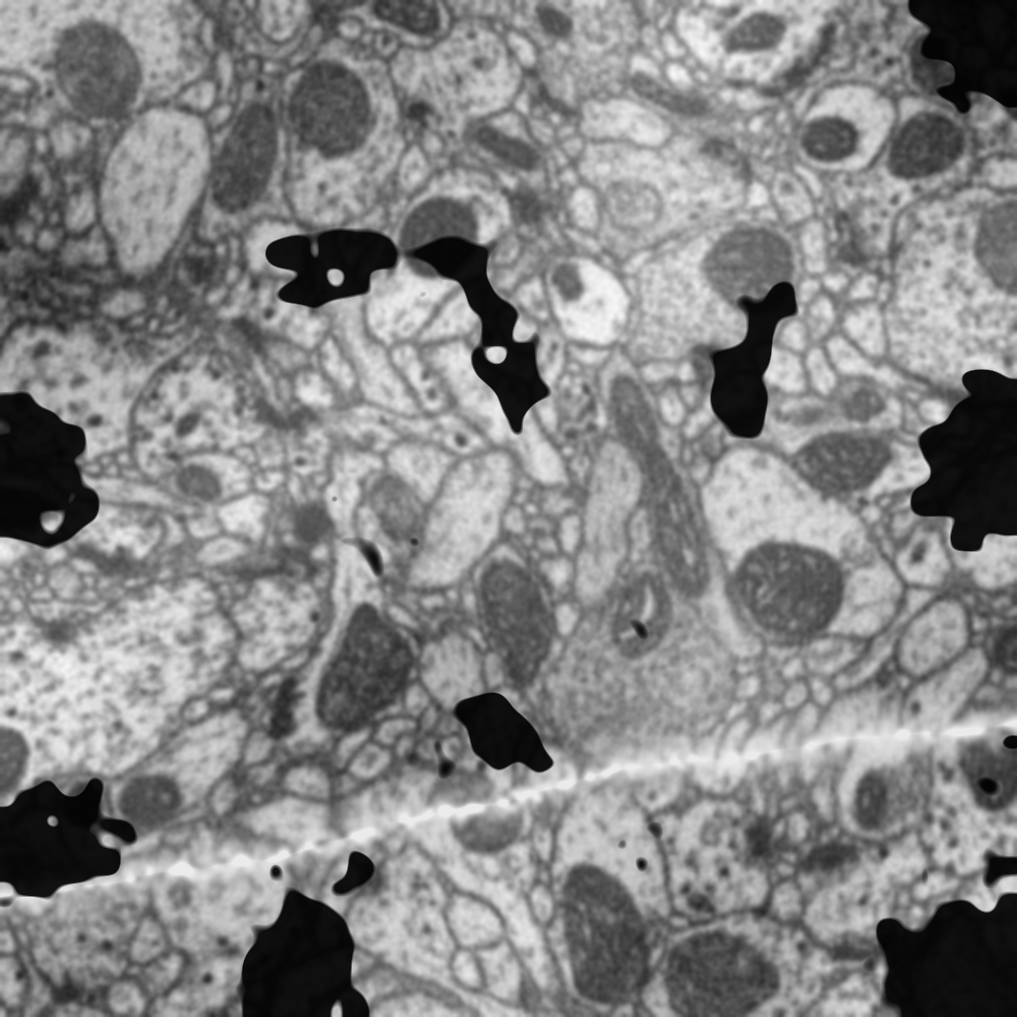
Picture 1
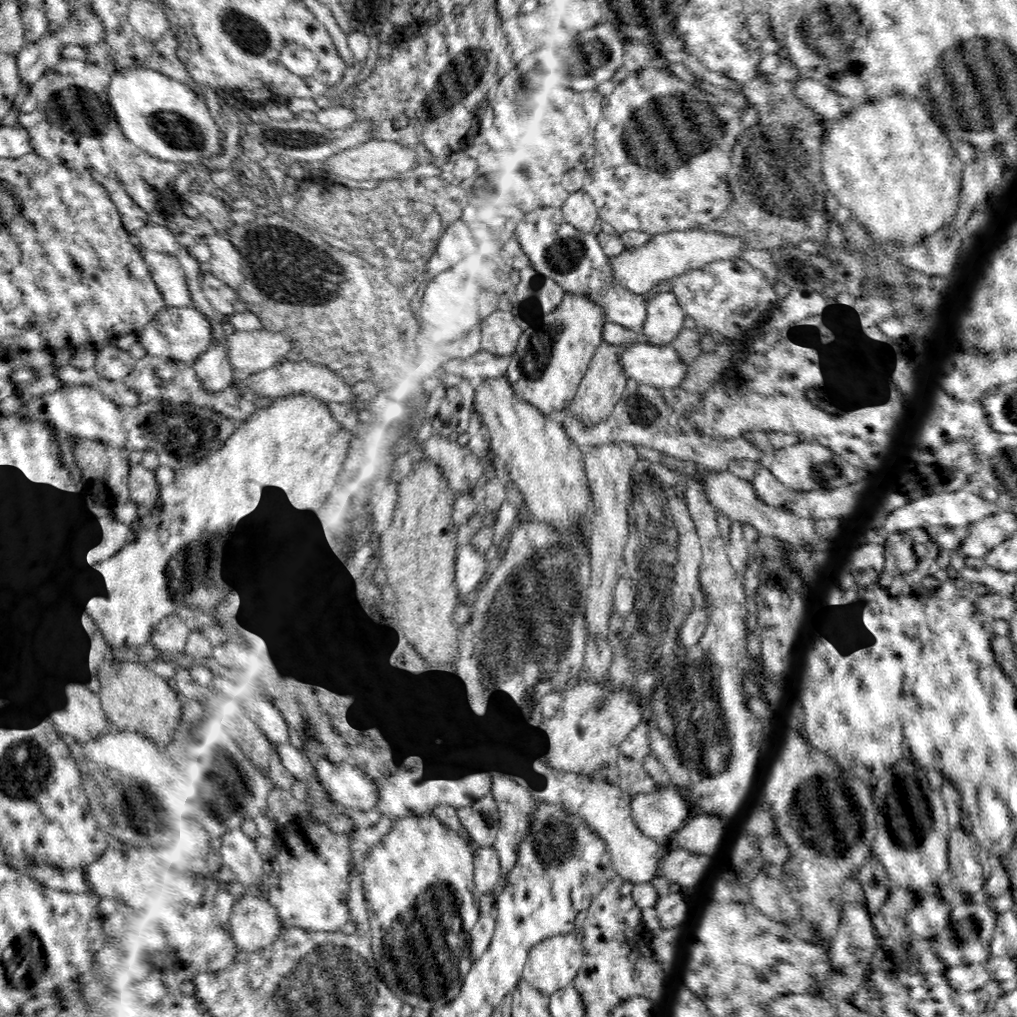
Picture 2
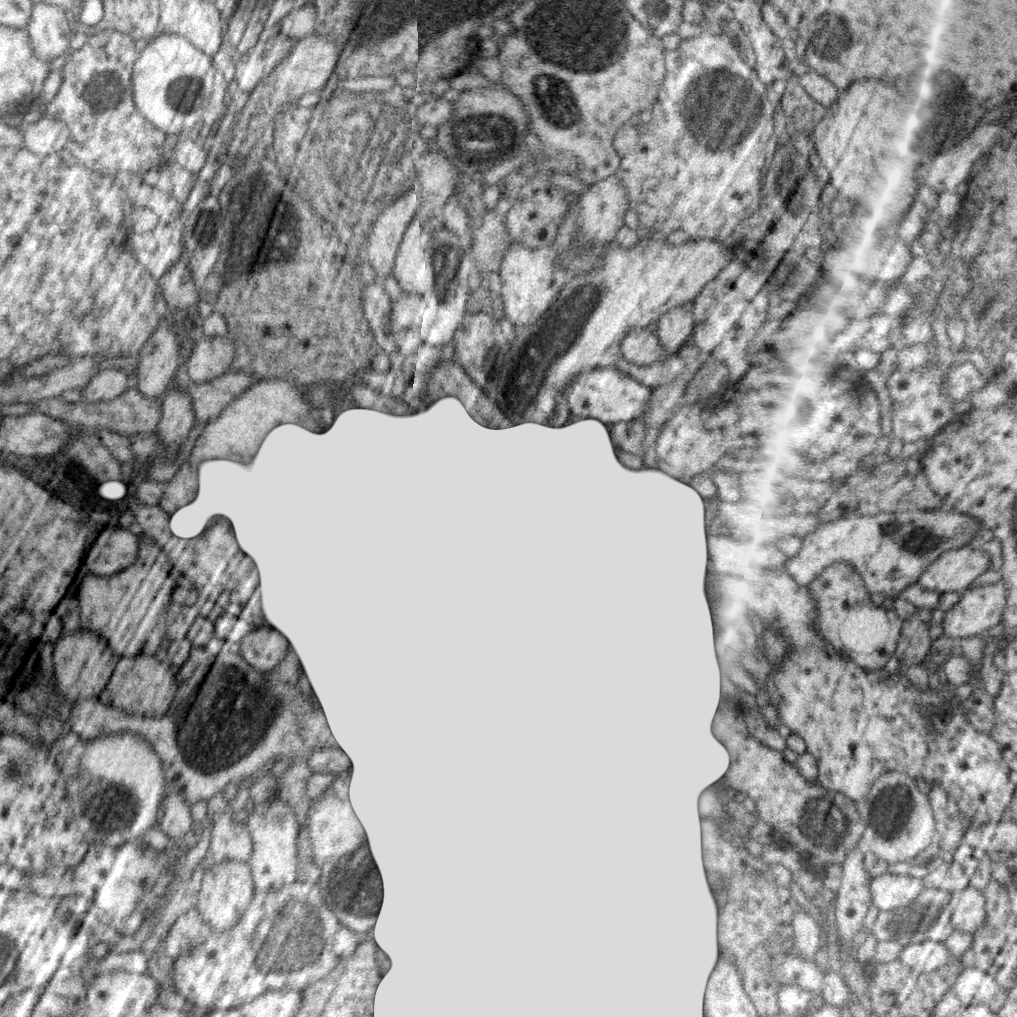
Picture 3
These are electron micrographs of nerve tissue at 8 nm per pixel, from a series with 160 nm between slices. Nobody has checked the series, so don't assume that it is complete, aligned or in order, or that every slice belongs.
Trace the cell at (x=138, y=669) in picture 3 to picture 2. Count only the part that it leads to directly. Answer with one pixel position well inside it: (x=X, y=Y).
(x=134, y=698)

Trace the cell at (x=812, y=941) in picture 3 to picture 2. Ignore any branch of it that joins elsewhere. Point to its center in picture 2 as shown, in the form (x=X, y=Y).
(x=771, y=901)

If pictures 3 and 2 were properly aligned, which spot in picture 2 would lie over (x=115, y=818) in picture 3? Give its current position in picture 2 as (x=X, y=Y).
(x=137, y=821)

